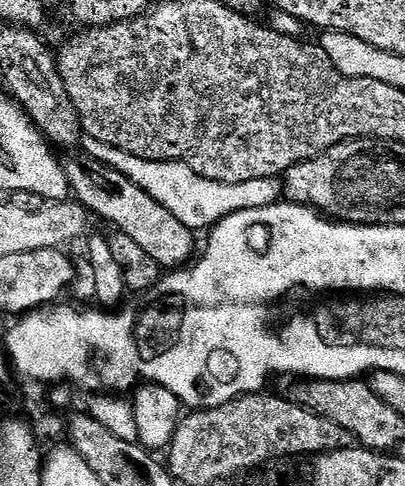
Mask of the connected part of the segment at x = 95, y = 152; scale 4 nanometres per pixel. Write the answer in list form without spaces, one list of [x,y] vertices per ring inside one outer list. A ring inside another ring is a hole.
[[[84,136],[81,141],[84,154],[133,179],[141,191],[153,195],[161,207],[165,207],[171,214],[177,215],[185,227],[192,231],[210,230],[212,225],[221,219],[233,215],[237,211],[252,209],[253,207],[269,207],[276,204],[284,196],[283,183],[278,177],[269,179],[249,179],[249,183],[221,183],[213,179],[205,179],[193,171],[183,161],[150,161],[141,159],[132,153],[121,151],[117,147],[109,147],[109,143],[101,143],[97,139]]]

